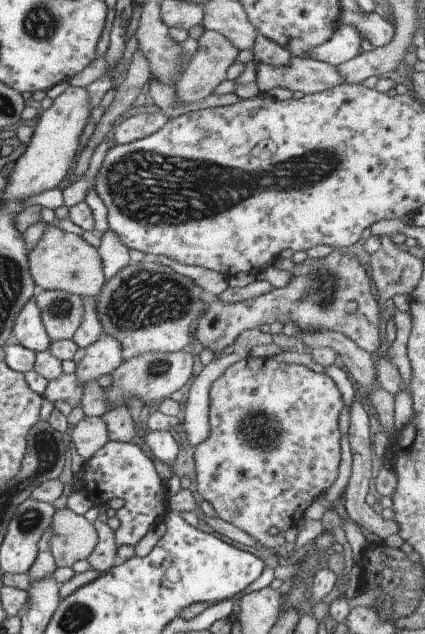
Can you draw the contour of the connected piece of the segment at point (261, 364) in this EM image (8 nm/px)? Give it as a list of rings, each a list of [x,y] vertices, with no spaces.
[[[246,357],[242,361],[234,361],[222,372],[222,376],[218,380],[214,380],[208,388],[208,438],[204,438],[198,446],[194,446],[192,460],[194,462],[194,482],[196,482],[196,490],[201,500],[206,500],[214,513],[219,519],[228,524],[232,524],[234,528],[239,528],[253,538],[260,548],[264,550],[274,551],[278,546],[284,544],[281,534],[270,536],[270,528],[277,528],[279,531],[286,530],[295,526],[299,520],[303,518],[304,509],[310,506],[310,503],[327,490],[336,480],[338,472],[338,462],[340,462],[340,437],[338,431],[338,414],[342,410],[342,395],[336,384],[326,373],[313,372],[310,368],[302,364],[294,364],[284,362],[276,362],[276,358],[254,358]]]

